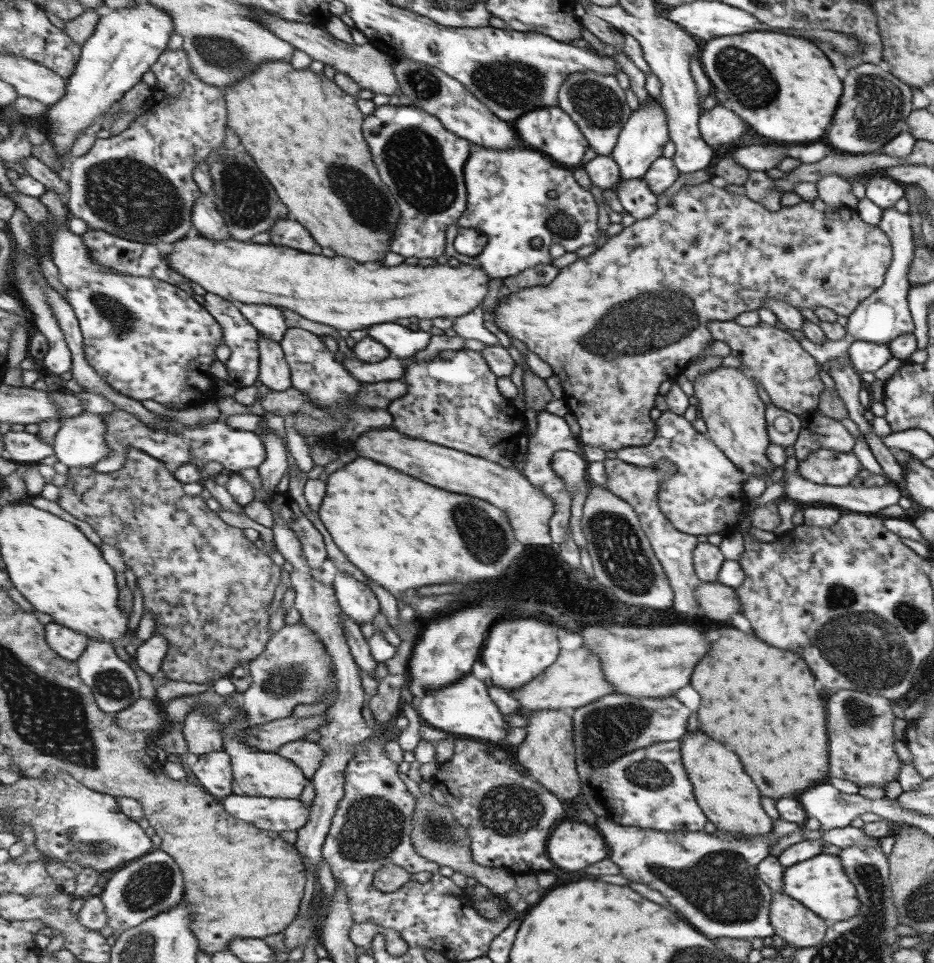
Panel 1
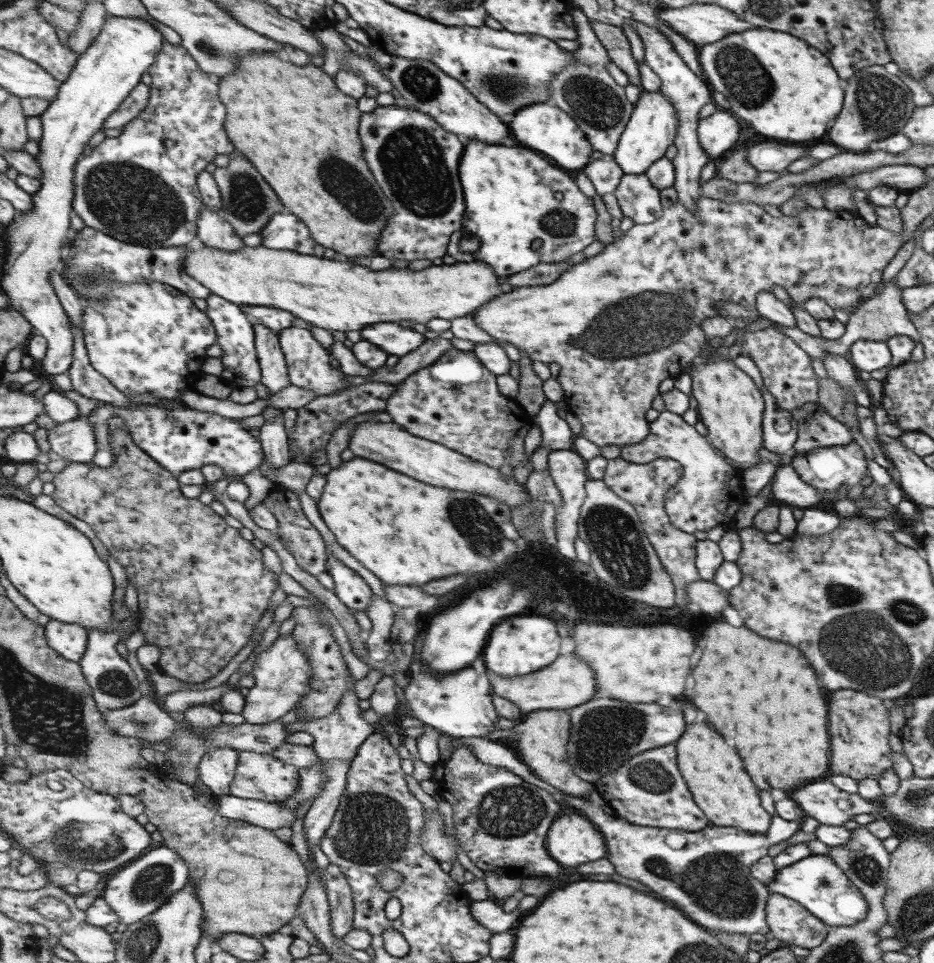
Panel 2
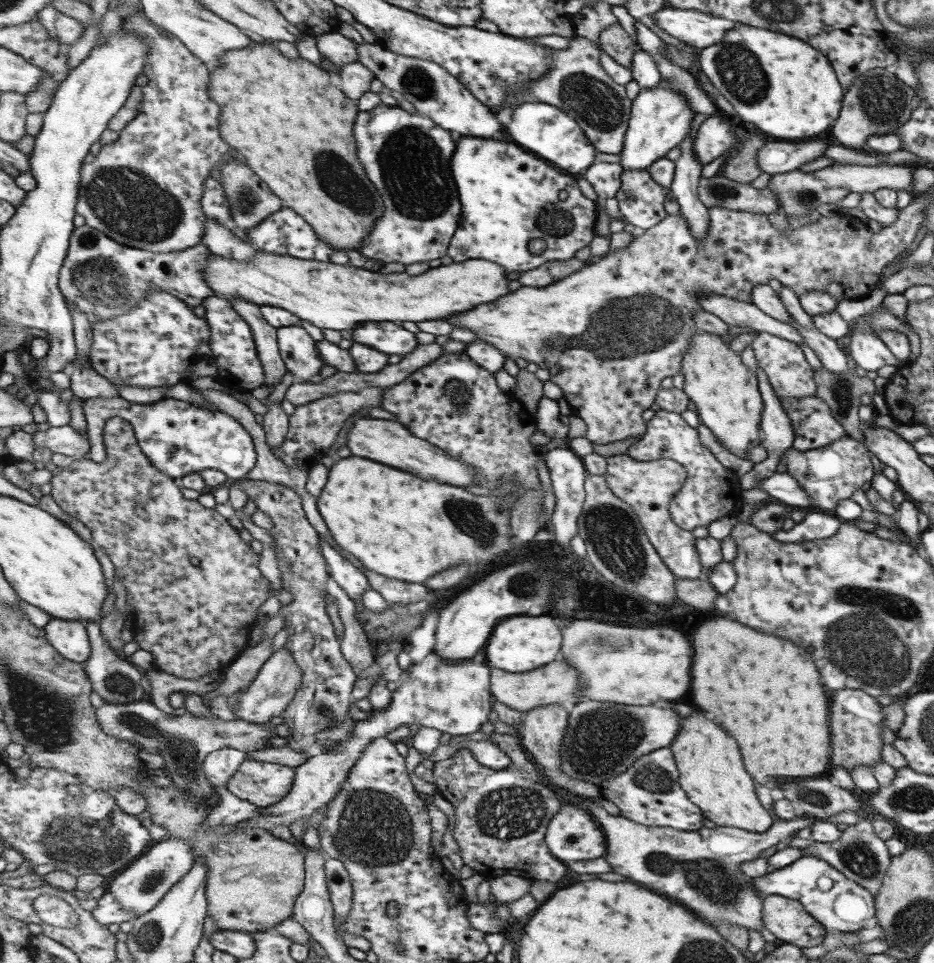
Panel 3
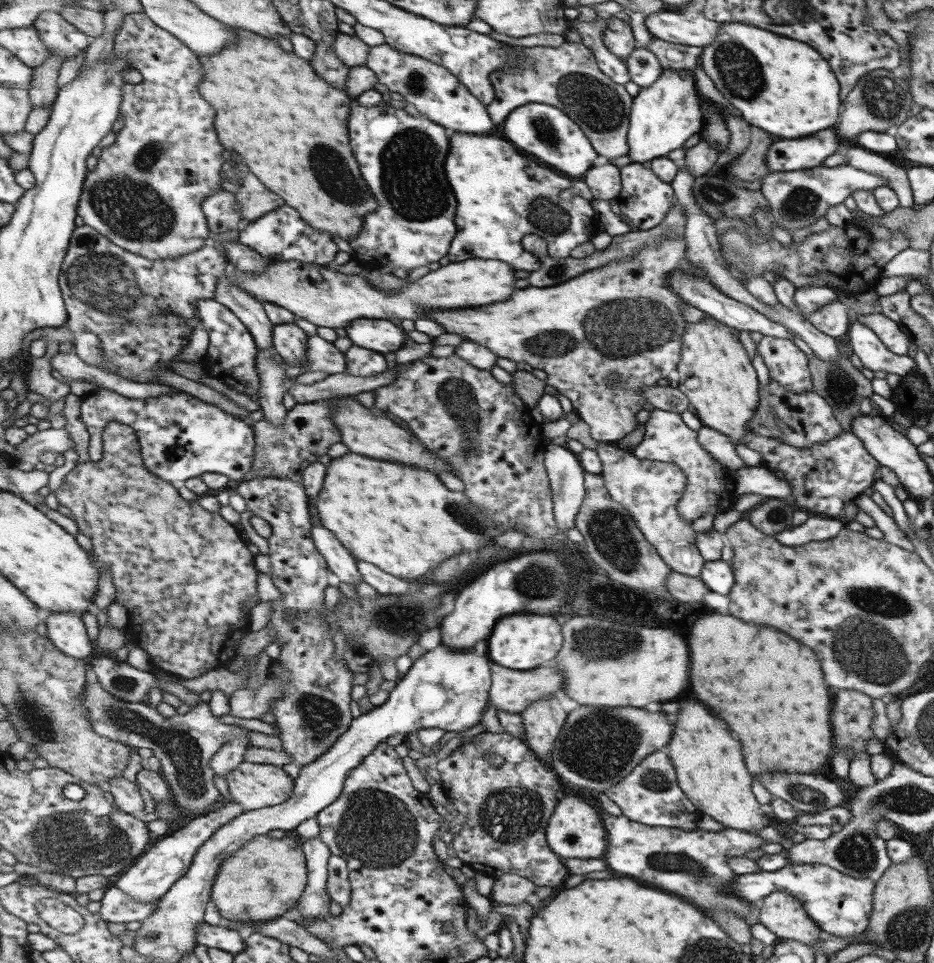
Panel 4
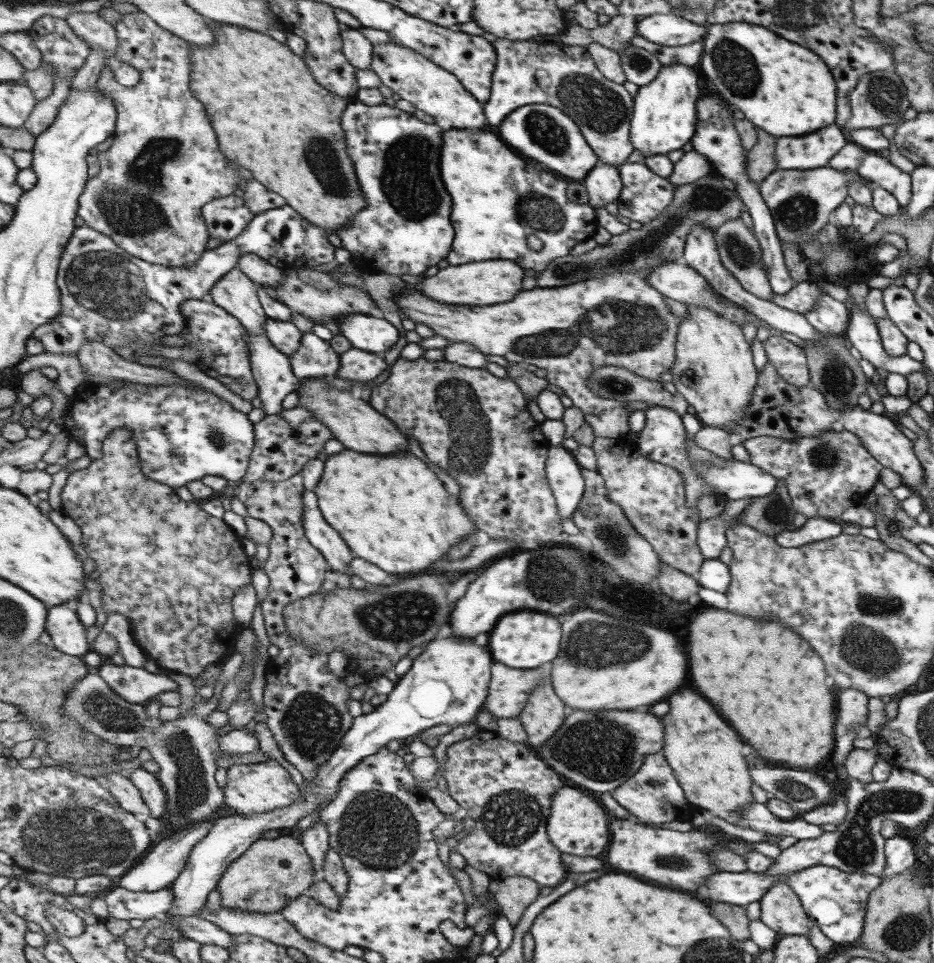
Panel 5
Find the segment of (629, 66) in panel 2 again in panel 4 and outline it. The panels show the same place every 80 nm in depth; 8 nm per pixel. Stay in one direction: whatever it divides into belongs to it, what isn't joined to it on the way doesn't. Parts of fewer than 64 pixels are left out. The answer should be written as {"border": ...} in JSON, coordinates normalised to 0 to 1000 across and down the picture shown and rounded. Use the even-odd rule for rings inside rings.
{"border":[[[660,18],[651,20],[651,28],[645,35],[645,42],[649,50],[668,65],[682,50],[678,29],[676,29],[673,22],[664,21]]]}

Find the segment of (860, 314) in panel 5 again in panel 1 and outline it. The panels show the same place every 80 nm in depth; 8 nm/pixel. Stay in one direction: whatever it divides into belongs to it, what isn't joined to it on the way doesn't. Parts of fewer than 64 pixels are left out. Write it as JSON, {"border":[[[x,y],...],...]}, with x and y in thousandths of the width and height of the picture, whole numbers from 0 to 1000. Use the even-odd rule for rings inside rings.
{"border":[[[926,354],[912,355],[906,366],[910,379],[918,387],[935,387],[955,371],[951,358],[940,358]]]}

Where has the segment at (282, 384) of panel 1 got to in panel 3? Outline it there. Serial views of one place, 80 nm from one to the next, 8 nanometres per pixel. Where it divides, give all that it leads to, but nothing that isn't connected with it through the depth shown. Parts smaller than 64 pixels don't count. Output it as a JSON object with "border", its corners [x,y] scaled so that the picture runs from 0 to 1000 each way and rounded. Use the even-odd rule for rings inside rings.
{"border":[[[249,310],[247,313],[270,340],[275,363],[285,386],[284,400],[299,401],[302,393],[307,388],[308,382],[298,358],[297,342],[284,332],[278,321],[279,317],[262,310]]]}

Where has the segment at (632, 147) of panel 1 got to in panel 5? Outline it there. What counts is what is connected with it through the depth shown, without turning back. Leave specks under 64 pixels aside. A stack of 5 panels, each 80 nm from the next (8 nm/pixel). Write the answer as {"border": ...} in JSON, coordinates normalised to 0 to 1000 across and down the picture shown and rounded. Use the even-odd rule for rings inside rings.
{"border":[[[730,66],[708,67],[703,81],[683,92],[677,121],[676,147],[692,164],[728,156],[744,137],[744,108],[752,78],[745,70]]]}

